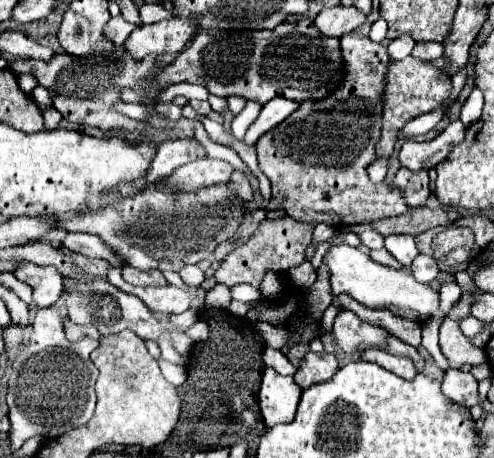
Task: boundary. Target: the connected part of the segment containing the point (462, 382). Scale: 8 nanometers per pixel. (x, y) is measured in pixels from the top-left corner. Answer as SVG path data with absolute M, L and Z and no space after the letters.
M446 371L442 381L442 393L458 405L472 407L478 403L478 381L464 371Z

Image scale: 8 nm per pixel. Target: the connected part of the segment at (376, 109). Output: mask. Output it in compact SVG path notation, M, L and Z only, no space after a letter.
M348 33L340 39L340 49L342 61L346 65L346 77L342 79L342 85L322 101L304 101L286 121L282 121L282 125L270 129L270 133L266 133L266 137L262 137L262 141L256 145L258 165L260 171L270 179L272 195L284 195L282 209L296 221L310 221L310 225L326 223L336 229L368 223L374 219L396 217L408 209L402 201L402 193L394 191L394 187L388 187L386 183L374 185L366 173L368 165L376 159L374 147L382 129L382 97L386 87L386 65L390 65L386 47L382 43L370 41L366 35Z

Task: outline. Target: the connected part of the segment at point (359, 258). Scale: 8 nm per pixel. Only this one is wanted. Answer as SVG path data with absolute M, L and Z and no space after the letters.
M346 243L332 247L326 255L326 263L330 267L330 285L334 295L348 293L352 299L360 301L362 305L378 307L378 309L384 309L388 305L414 309L420 313L420 319L418 319L420 323L432 321L438 313L440 295L432 287L418 283L410 273L410 269L390 269L384 265L378 265L362 249L350 247Z

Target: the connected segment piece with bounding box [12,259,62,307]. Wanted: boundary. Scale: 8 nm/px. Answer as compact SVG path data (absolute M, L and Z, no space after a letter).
M18 259L18 267L12 273L16 279L32 287L38 307L50 307L58 301L62 293L62 275L56 271L56 267L40 267Z

